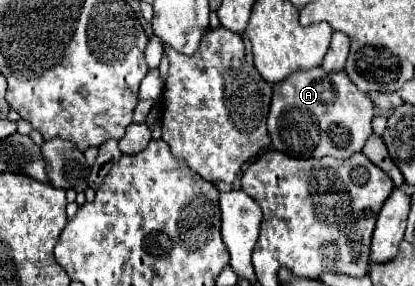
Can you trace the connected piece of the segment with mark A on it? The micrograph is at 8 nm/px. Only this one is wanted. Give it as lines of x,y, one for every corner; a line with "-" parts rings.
321,67
313,71
299,71
273,85
273,99
269,109
269,135
273,149
289,157
337,157
345,159
361,151
369,139
371,119
375,113
373,101
361,93
345,71
325,73

